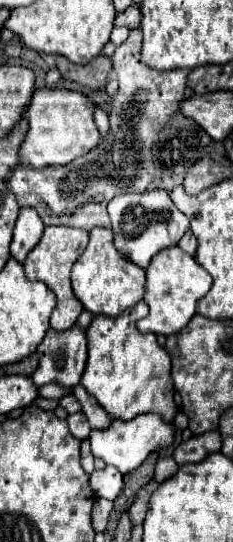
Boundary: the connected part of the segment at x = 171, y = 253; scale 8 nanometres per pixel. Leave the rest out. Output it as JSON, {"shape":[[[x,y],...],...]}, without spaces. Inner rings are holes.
{"shape":[[[177,245],[159,251],[151,259],[151,265],[147,267],[147,285],[145,285],[143,301],[149,305],[149,315],[143,317],[137,323],[137,327],[141,331],[161,333],[161,335],[171,335],[175,331],[181,331],[195,315],[199,299],[203,299],[209,293],[211,283],[213,283],[211,275],[207,275],[207,271],[203,271],[203,267],[199,267],[199,263],[191,255],[181,251]]]}

